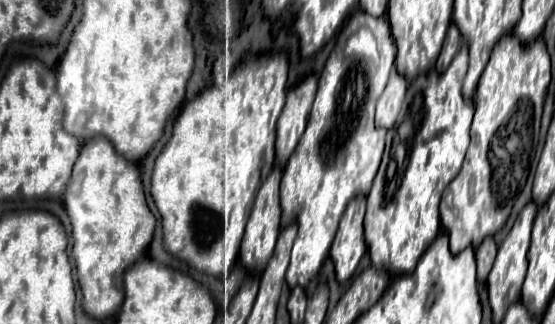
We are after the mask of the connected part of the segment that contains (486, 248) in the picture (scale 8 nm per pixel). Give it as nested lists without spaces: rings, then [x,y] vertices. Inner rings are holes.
[[[486,238],[478,248],[476,248],[476,262],[478,262],[478,282],[486,282],[492,264],[496,260],[496,252],[498,246],[494,242],[494,238]]]

